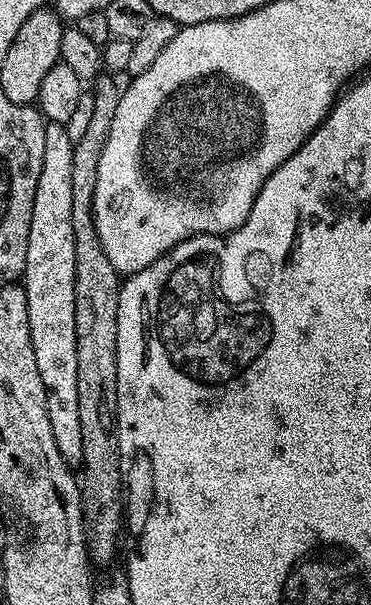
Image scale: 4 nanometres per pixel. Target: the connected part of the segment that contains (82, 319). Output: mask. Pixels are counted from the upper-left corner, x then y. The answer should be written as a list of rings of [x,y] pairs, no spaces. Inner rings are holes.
[[[102,74],[92,81],[91,91],[95,98],[95,106],[91,113],[91,119],[87,126],[87,131],[83,133],[83,138],[79,138],[73,145],[73,157],[71,158],[71,222],[73,223],[73,233],[75,234],[75,350],[79,354],[79,430],[83,433],[83,469],[85,477],[80,477],[81,486],[81,514],[85,517],[85,543],[89,545],[89,555],[92,563],[109,564],[113,560],[113,555],[117,552],[117,539],[123,536],[123,485],[121,483],[121,459],[117,449],[117,335],[119,334],[119,294],[121,293],[122,277],[111,266],[107,254],[103,254],[103,246],[99,242],[97,232],[93,229],[93,195],[95,194],[95,174],[99,166],[99,154],[103,154],[103,146],[107,142],[107,134],[111,134],[111,122],[115,122],[115,110],[119,110],[123,92],[109,74]]]

